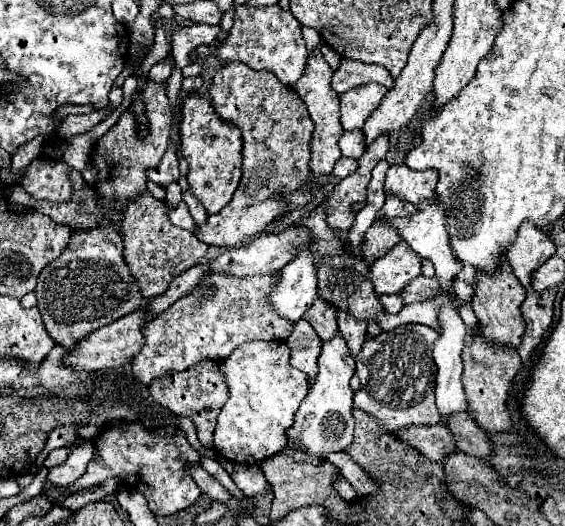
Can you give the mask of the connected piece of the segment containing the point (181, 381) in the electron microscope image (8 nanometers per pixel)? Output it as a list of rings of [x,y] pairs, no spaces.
[[[206,359],[186,371],[178,371],[178,373],[164,375],[162,379],[154,379],[154,383],[150,383],[148,391],[154,399],[154,403],[162,405],[172,415],[192,419],[192,423],[196,425],[200,445],[206,449],[214,449],[212,433],[214,433],[216,417],[220,413],[220,407],[226,403],[226,397],[230,395],[228,387],[226,387],[226,377],[220,371],[218,359]]]

